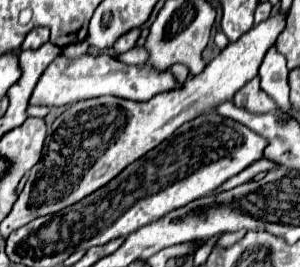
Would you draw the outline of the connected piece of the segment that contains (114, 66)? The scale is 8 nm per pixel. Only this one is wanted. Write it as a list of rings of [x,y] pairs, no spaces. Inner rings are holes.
[[[60,53],[42,73],[32,93],[30,105],[48,105],[48,107],[72,105],[74,101],[102,97],[102,95],[114,95],[114,97],[132,99],[132,101],[148,101],[156,93],[162,93],[174,87],[178,87],[178,83],[174,81],[170,71],[156,71],[156,69],[150,69],[148,65],[144,67],[124,65],[122,61],[110,57],[108,53],[100,53],[100,55],[84,53],[84,57],[76,57],[76,59],[64,57]]]

